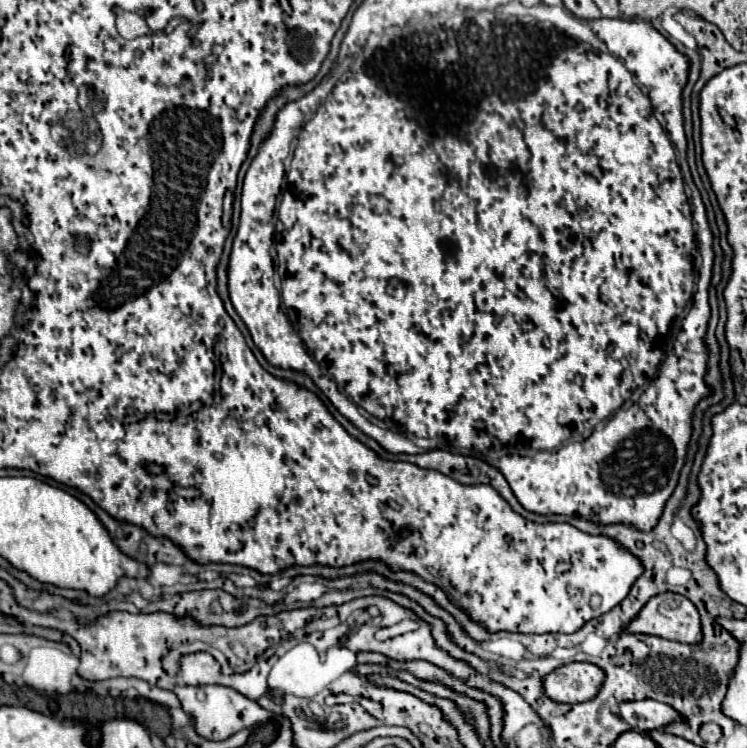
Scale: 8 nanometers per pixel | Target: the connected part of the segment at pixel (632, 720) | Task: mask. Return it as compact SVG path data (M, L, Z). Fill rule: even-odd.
M653 699L619 703L619 715L631 727L639 727L641 731L663 729L667 723L679 719L679 715L677 715L677 711L673 711L673 707L653 701Z

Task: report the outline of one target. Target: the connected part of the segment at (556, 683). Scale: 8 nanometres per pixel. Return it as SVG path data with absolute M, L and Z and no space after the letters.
M569 663L547 673L541 687L557 703L581 703L597 695L603 683L603 671L591 663Z

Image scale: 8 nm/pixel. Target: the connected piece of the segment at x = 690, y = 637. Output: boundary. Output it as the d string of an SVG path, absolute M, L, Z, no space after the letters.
M671 591L651 597L649 603L645 603L645 607L625 625L625 631L657 635L663 639L673 639L673 641L681 641L681 643L689 643L689 645L695 645L701 641L701 623L699 623L699 613L697 613L695 605L687 597L683 597L679 593L671 593Z

